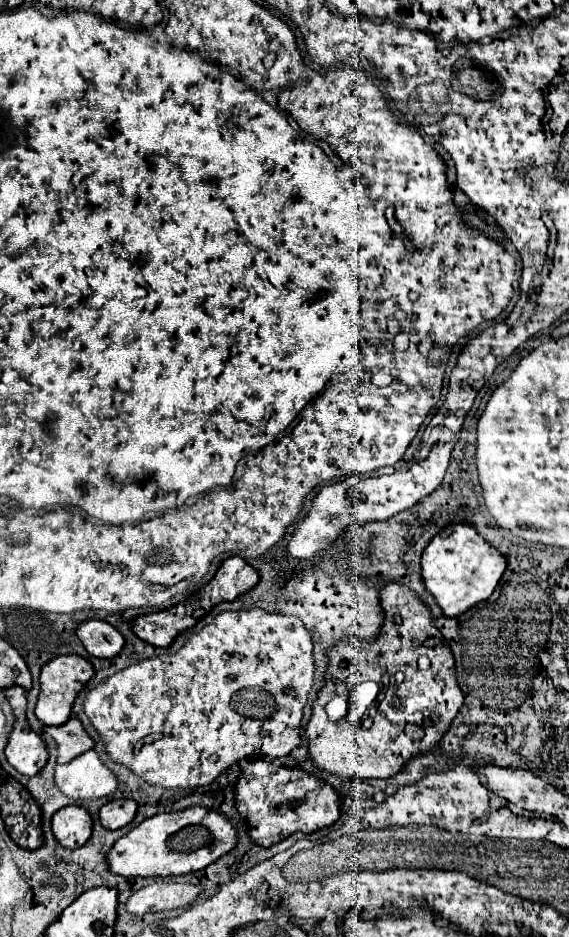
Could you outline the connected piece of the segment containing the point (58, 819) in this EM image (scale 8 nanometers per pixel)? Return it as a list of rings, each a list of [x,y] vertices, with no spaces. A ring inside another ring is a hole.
[[[80,805],[64,807],[54,815],[52,831],[64,847],[68,847],[68,849],[80,847],[92,835],[92,817]]]

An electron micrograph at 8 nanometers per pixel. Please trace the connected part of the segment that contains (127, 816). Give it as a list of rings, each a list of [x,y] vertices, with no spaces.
[[[112,799],[100,809],[100,821],[106,829],[120,829],[128,825],[138,811],[138,803],[132,799]]]

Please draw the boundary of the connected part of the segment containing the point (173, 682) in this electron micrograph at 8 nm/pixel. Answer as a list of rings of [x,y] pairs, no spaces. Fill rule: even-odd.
[[[250,609],[250,611],[226,611],[220,613],[214,623],[206,625],[200,633],[192,635],[190,641],[174,655],[158,655],[152,659],[144,659],[132,667],[126,667],[124,671],[108,677],[104,683],[96,685],[84,701],[84,713],[90,717],[92,725],[98,729],[102,741],[106,743],[108,755],[132,769],[136,775],[140,775],[144,781],[152,785],[160,785],[166,789],[198,789],[208,787],[212,781],[222,775],[226,769],[230,769],[234,763],[242,759],[260,759],[260,757],[284,757],[290,755],[298,745],[300,745],[300,721],[302,721],[302,711],[308,701],[308,691],[314,685],[314,657],[312,657],[312,639],[310,633],[306,631],[304,623],[294,617],[294,615],[274,615],[266,613],[262,609]]]

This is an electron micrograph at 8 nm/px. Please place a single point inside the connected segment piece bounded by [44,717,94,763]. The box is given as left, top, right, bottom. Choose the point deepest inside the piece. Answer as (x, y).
(72, 739)

